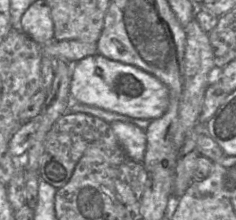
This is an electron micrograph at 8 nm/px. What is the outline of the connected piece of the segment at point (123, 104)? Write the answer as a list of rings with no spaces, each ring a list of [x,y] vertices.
[[[99,53],[73,64],[70,95],[74,102],[80,104],[147,120],[161,117],[169,105],[168,88],[156,77],[138,67],[110,60]]]

